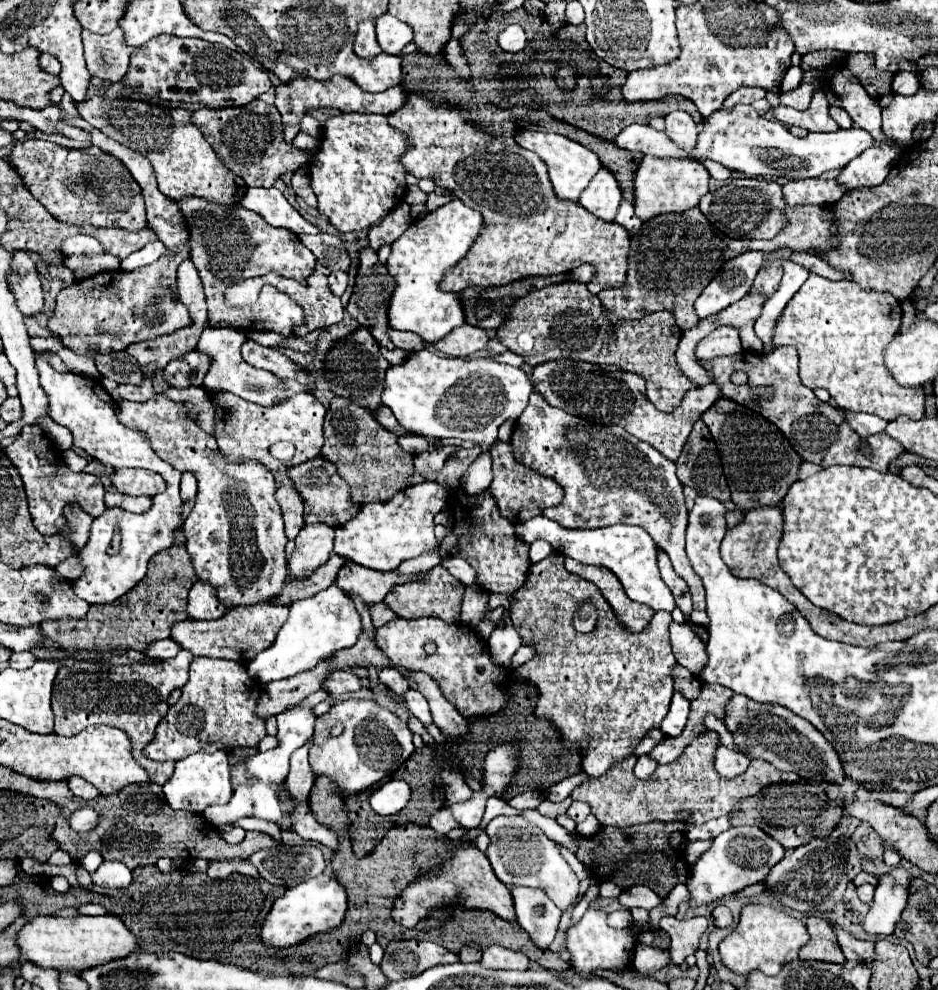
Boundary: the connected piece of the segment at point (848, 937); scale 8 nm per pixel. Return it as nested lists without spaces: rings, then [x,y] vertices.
[[[830,921],[830,925],[834,927],[834,933],[838,937],[838,943],[842,947],[842,953],[848,961],[868,961],[868,957],[872,957],[872,949],[874,949],[874,943],[872,941],[862,941],[862,939],[856,939],[852,933],[844,931],[840,925],[836,925],[834,921]]]

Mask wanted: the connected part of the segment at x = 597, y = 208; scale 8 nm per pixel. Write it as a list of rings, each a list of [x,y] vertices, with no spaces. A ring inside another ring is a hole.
[[[602,167],[594,175],[590,185],[584,189],[578,203],[584,209],[588,209],[592,215],[596,215],[598,219],[614,221],[616,211],[618,211],[618,207],[622,203],[622,191],[620,191],[618,181],[612,175],[612,171]]]

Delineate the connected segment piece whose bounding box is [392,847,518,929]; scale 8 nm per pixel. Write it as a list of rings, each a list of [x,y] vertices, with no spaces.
[[[460,847],[454,851],[448,861],[444,861],[442,867],[420,873],[394,901],[392,907],[392,919],[400,923],[402,927],[416,927],[418,921],[430,917],[432,909],[442,909],[442,907],[458,907],[460,909],[482,909],[482,911],[492,911],[504,921],[518,923],[516,913],[514,913],[514,901],[510,895],[510,889],[494,877],[494,871],[490,867],[488,857],[476,849],[476,847]]]

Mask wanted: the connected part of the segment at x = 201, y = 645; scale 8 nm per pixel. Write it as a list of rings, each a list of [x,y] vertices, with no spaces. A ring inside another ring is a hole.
[[[250,605],[236,607],[216,621],[182,621],[172,627],[172,639],[188,649],[194,657],[230,659],[240,665],[248,665],[260,651],[268,649],[288,619],[288,607],[284,605]]]

